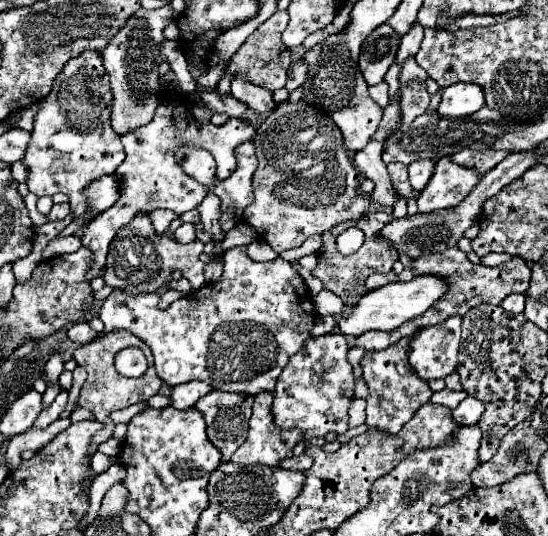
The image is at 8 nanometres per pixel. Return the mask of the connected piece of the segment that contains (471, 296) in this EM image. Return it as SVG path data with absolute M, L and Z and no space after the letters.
M458 246L448 248L444 252L438 252L438 254L422 254L420 258L412 260L410 266L412 266L412 270L414 270L416 276L432 274L432 276L444 278L446 284L448 284L446 294L440 300L436 300L436 304L430 310L426 310L422 316L418 316L418 318L402 324L398 330L390 330L390 332L364 332L362 336L356 338L356 346L364 348L368 352L370 350L384 350L384 348L396 344L400 338L412 336L420 328L442 324L450 316L464 316L470 308L476 308L482 302L500 306L500 302L508 294L514 294L514 292L526 294L528 284L530 284L530 268L528 268L528 264L522 258L516 256L516 258L512 258L512 260L508 260L508 262L496 266L496 268L488 268L488 266L482 266L482 264L472 264Z

